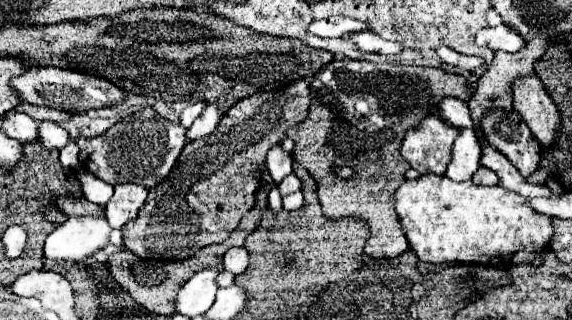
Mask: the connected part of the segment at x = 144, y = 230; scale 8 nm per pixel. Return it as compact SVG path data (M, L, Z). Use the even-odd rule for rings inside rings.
M305 80L295 82L279 92L261 92L249 96L231 106L231 110L221 118L217 130L207 138L187 142L167 180L149 190L147 202L139 210L139 216L127 224L127 232L123 234L125 248L135 252L139 258L183 260L207 244L219 244L227 240L229 234L239 226L241 218L255 206L255 192L261 188L267 152L287 138L287 130L291 126L307 118L307 110L309 86Z

